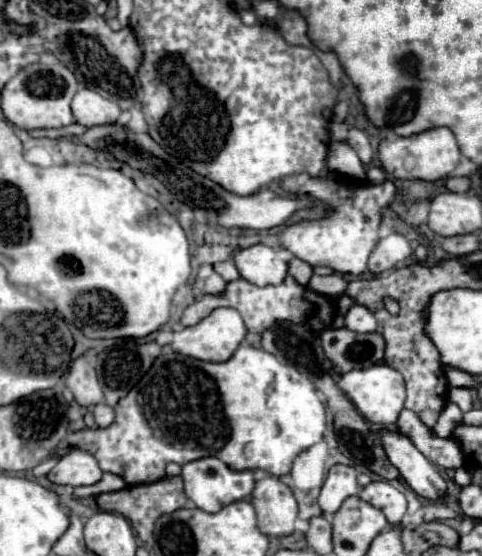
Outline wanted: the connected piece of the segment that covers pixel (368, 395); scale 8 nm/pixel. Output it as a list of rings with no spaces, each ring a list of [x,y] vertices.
[[[372,365],[370,369],[360,369],[360,371],[348,371],[342,375],[338,387],[350,397],[350,401],[356,405],[356,409],[376,425],[394,425],[398,421],[400,411],[404,409],[406,401],[406,389],[404,389],[404,379],[402,375],[388,367],[388,365]]]

